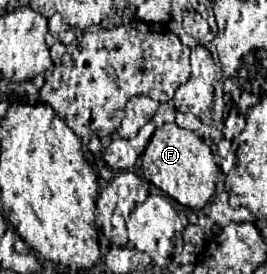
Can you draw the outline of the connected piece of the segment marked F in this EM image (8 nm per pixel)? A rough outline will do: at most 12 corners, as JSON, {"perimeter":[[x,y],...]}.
{"perimeter":[[176,123],[154,131],[142,175],[203,209],[220,171],[210,147]]}

